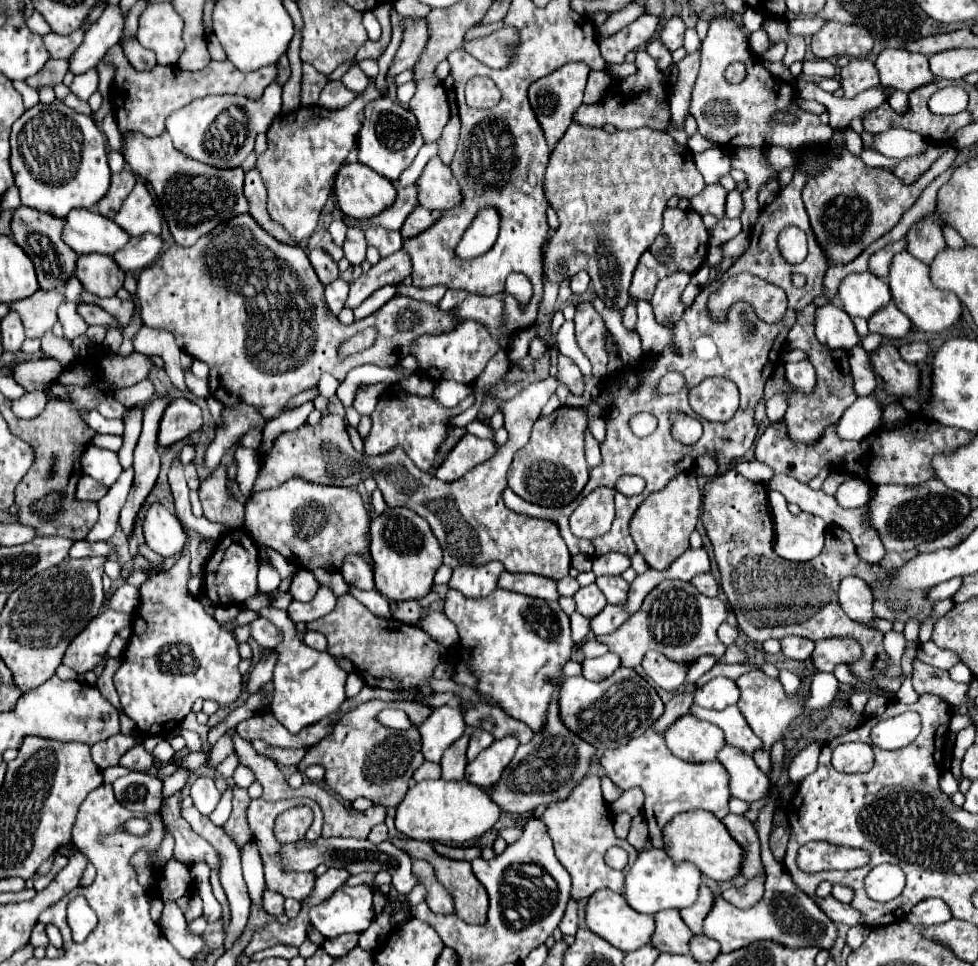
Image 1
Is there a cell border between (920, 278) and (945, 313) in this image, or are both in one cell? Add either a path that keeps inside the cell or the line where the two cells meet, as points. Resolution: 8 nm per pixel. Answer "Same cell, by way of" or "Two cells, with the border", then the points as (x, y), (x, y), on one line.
Same cell, by way of (927, 295)

